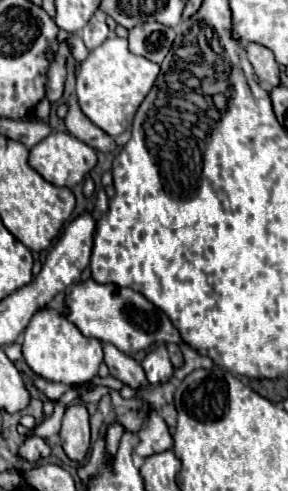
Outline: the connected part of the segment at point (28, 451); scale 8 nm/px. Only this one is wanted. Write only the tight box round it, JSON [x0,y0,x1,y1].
[18,436,50,462]

